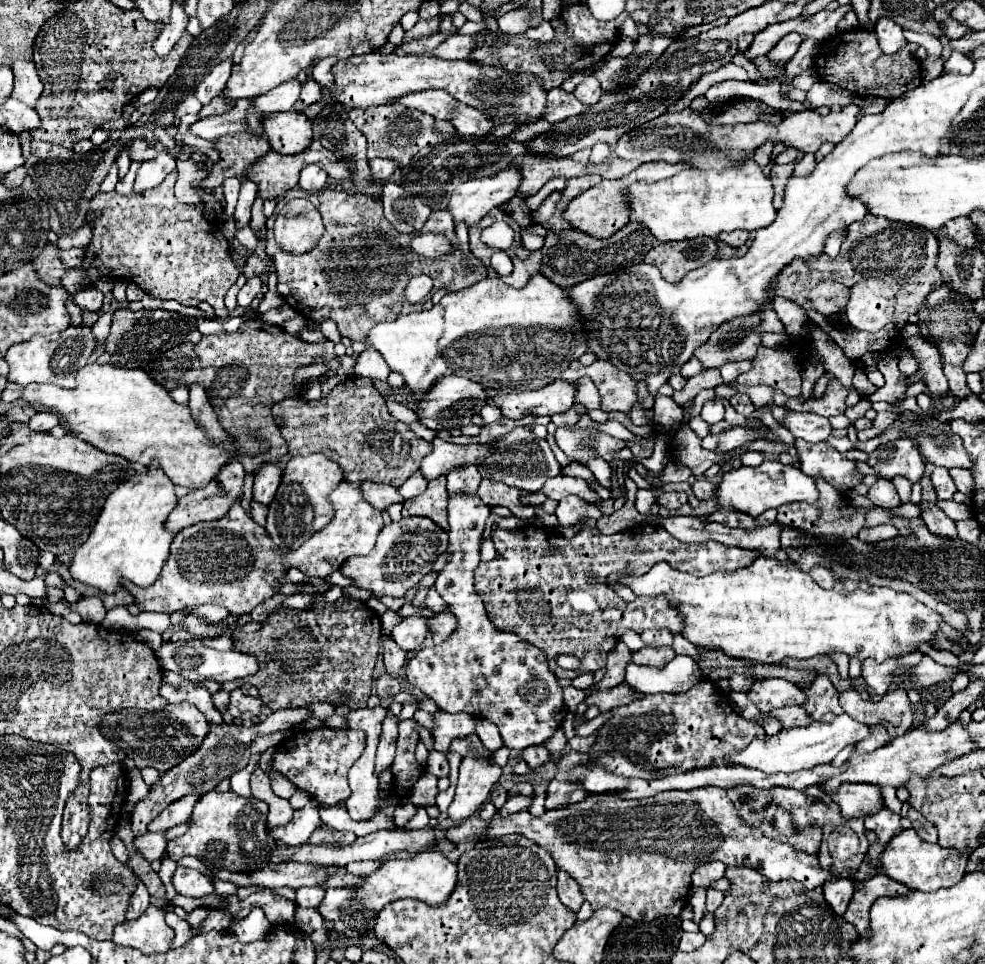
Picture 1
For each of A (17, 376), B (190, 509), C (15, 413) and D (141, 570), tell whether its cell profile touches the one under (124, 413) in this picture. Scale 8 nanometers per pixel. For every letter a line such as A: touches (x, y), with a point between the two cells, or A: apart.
A: touches (31, 383)
B: touches (214, 476)
C: touches (30, 405)
D: touches (163, 470)

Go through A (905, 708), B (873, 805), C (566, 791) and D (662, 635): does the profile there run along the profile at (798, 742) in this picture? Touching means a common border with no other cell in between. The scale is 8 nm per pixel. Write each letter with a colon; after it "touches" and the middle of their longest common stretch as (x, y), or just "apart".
A: touches (855, 719)
B: apart
C: touches (743, 749)
D: apart

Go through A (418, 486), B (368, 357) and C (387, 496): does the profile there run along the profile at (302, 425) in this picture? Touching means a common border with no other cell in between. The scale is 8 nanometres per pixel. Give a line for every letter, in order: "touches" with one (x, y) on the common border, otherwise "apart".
A: touches (407, 478)
B: touches (364, 377)
C: touches (379, 482)

